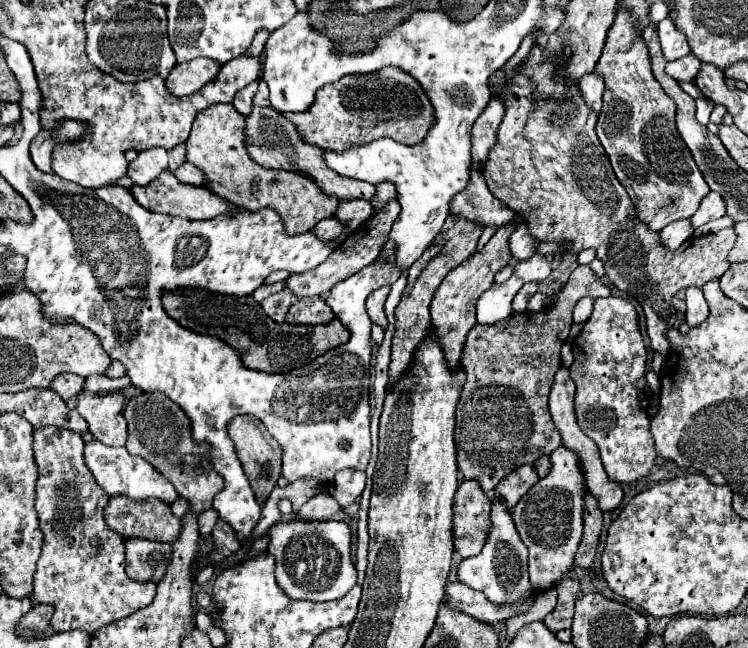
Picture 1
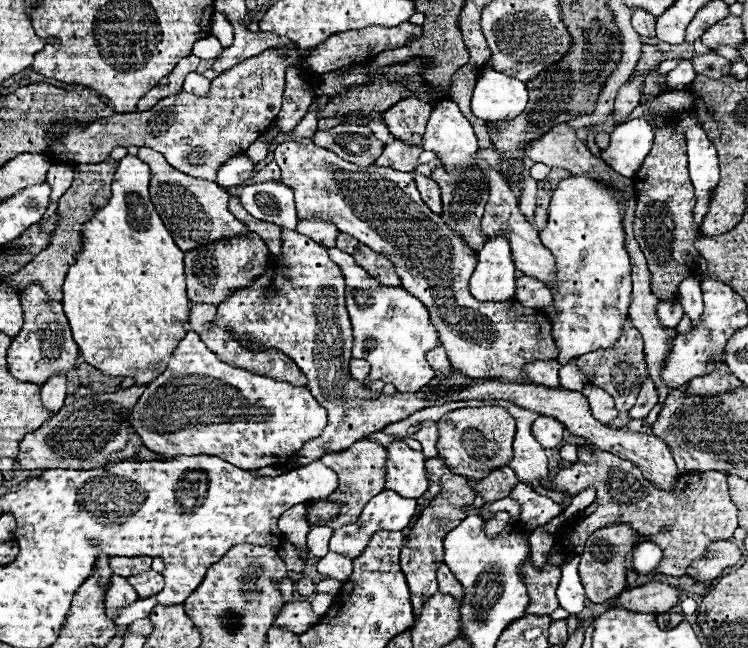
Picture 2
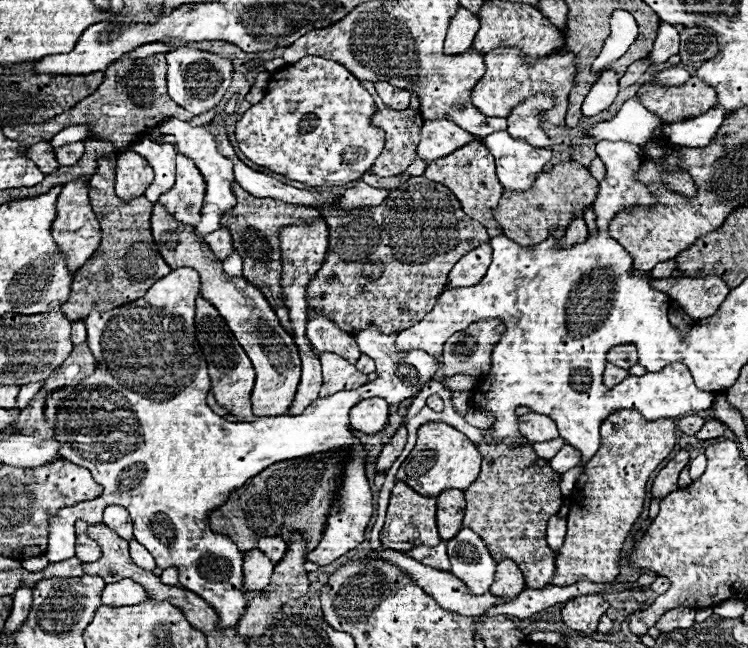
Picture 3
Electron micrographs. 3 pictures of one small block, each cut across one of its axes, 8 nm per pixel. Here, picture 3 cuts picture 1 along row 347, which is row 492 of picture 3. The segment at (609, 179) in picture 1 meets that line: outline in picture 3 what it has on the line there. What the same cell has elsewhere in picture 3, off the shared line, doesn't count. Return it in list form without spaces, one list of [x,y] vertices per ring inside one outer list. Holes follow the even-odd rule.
[[[680,450],[656,476],[654,484],[652,484],[652,496],[654,498],[664,498],[666,494],[670,494],[672,490],[678,488],[678,474],[682,472],[682,468],[690,462],[690,454],[686,450]]]

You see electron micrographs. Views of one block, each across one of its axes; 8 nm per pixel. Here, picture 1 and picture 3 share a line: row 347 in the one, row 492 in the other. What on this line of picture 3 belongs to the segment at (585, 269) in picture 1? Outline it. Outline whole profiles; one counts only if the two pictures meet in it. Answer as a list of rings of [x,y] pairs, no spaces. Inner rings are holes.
[[[478,442],[476,446],[482,454],[482,472],[472,486],[464,490],[464,526],[476,530],[476,534],[484,538],[496,560],[514,560],[520,566],[528,588],[542,590],[550,586],[556,574],[554,554],[546,544],[546,524],[562,506],[562,476],[550,468],[548,460],[534,454],[532,444],[512,448],[512,442]]]

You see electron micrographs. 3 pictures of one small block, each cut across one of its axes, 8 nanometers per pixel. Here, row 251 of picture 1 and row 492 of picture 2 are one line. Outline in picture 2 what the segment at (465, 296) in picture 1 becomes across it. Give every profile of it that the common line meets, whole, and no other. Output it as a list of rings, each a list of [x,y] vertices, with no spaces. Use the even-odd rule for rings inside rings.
[[[500,466],[496,470],[492,470],[486,478],[478,480],[474,484],[474,490],[478,494],[482,494],[484,502],[494,502],[500,498],[506,498],[510,494],[510,490],[518,484],[518,476],[510,466]]]

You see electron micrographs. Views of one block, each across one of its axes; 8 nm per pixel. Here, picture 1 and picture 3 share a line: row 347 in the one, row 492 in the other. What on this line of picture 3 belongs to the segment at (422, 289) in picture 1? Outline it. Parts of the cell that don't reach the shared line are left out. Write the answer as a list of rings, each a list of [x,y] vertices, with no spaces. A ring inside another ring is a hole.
[[[396,482],[390,504],[388,504],[388,514],[384,528],[380,532],[380,542],[384,548],[398,550],[398,552],[408,552],[414,546],[436,546],[440,544],[440,534],[436,528],[436,500],[430,496],[422,496],[414,492],[408,484]]]

